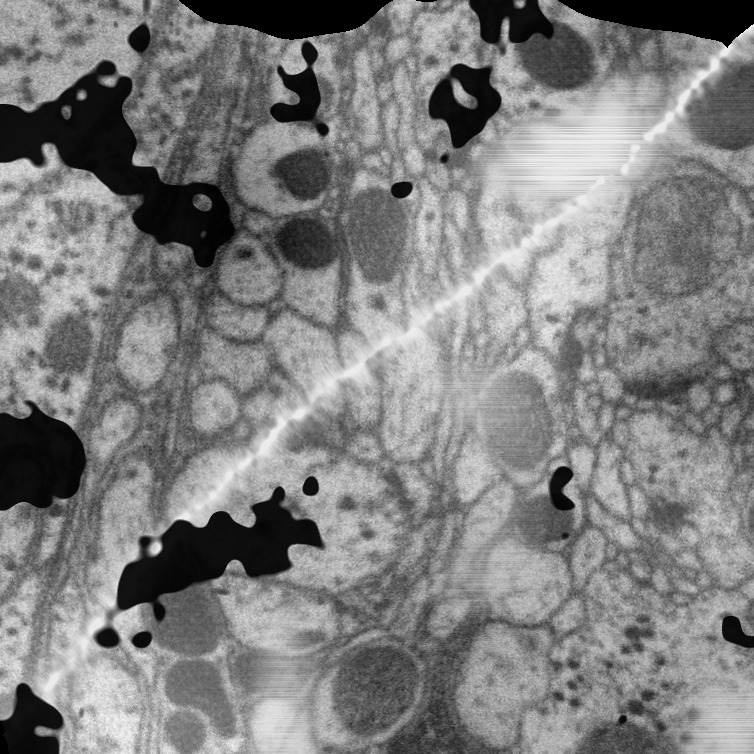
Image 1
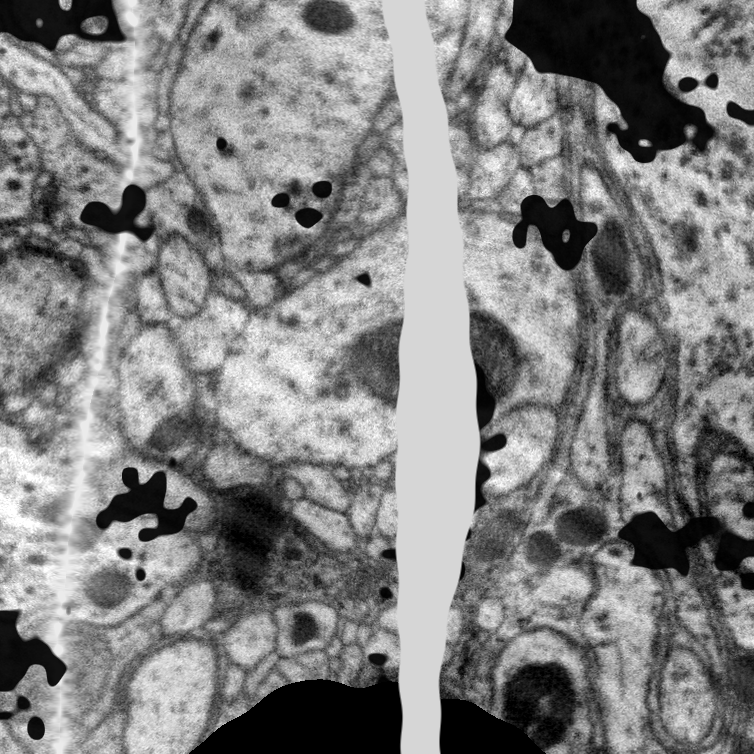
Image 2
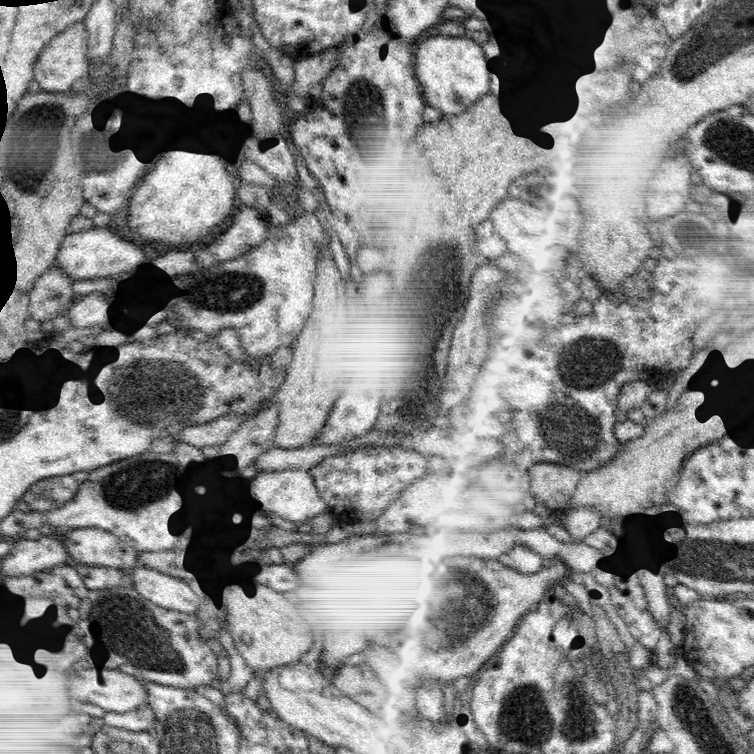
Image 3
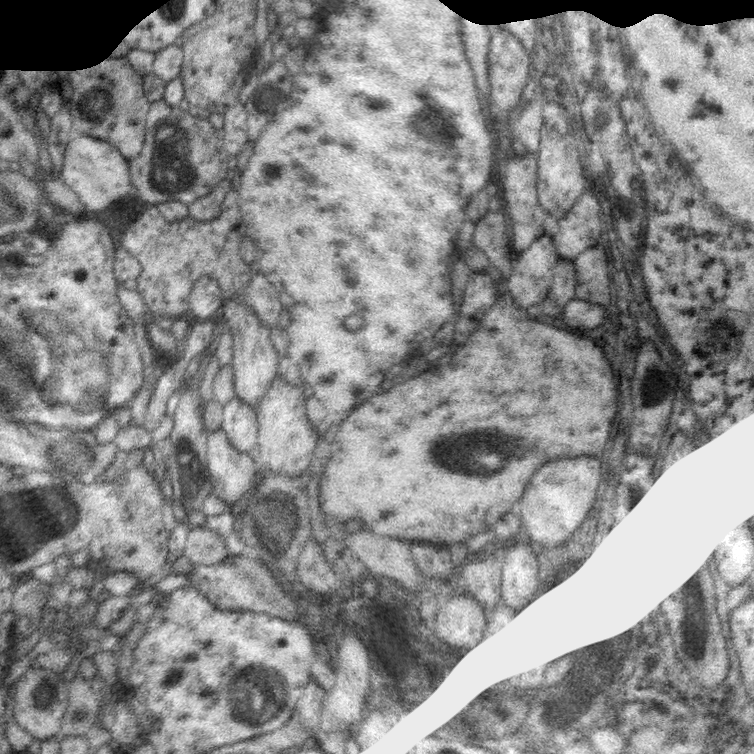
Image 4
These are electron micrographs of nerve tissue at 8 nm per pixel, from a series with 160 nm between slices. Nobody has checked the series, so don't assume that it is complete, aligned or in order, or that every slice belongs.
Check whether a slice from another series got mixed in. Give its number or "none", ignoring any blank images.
3

